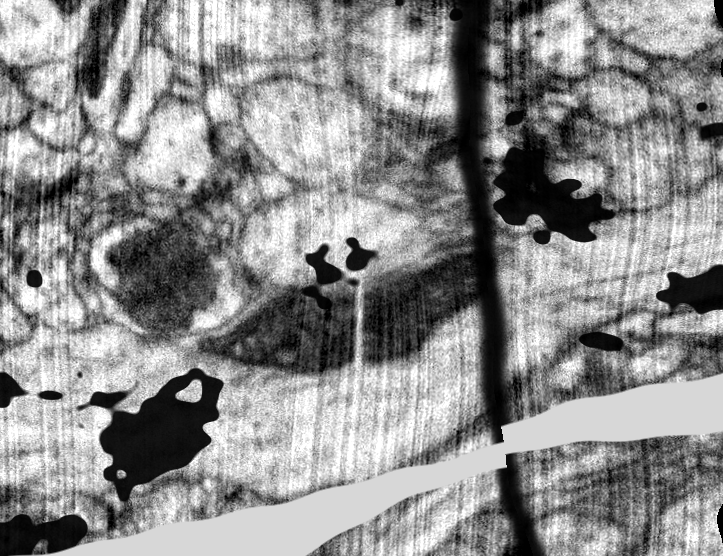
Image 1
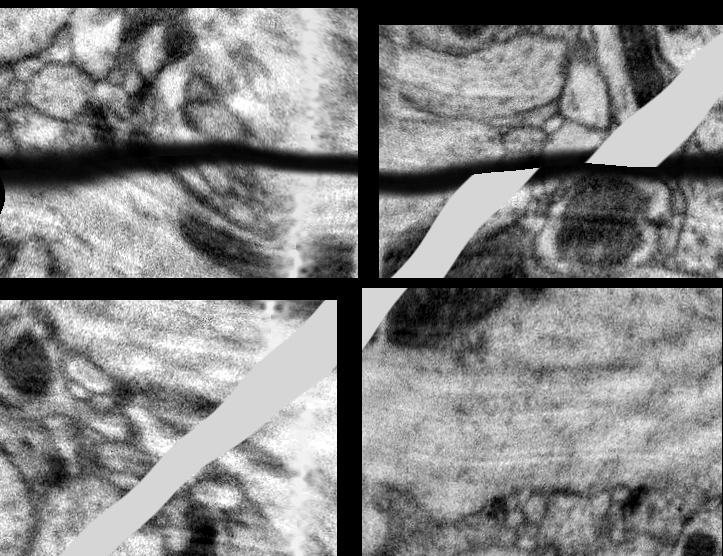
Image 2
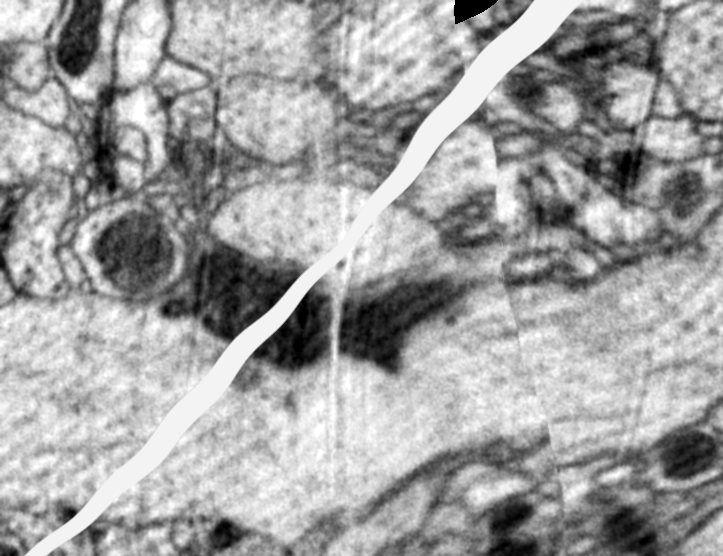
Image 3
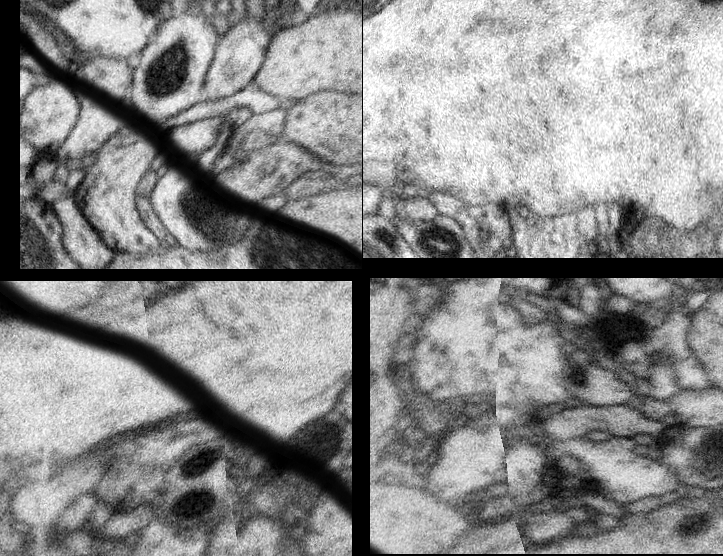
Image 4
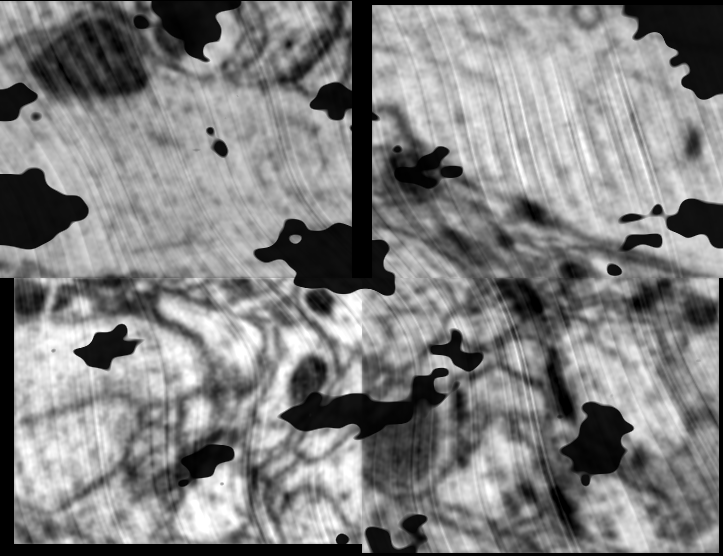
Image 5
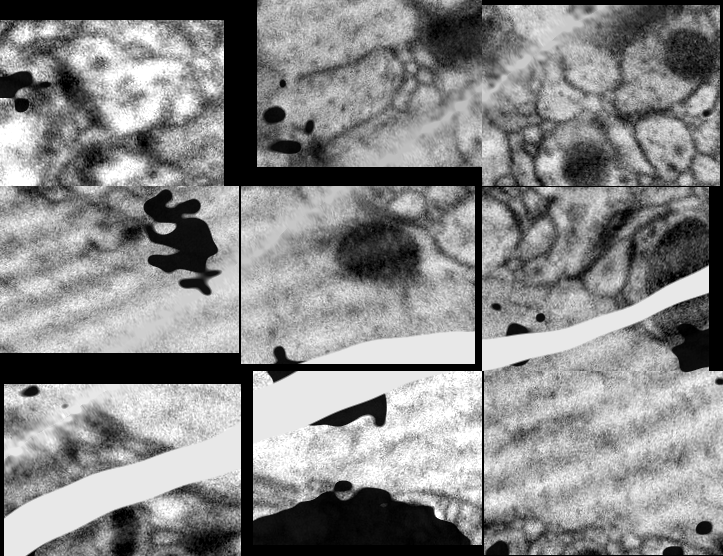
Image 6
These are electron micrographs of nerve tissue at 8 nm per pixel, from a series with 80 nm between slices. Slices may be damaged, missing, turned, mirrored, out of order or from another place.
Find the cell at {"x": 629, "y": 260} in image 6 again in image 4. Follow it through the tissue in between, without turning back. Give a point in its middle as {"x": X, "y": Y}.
{"x": 86, "y": 249}

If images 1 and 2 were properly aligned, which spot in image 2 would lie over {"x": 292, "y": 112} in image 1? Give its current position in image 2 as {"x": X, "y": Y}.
{"x": 449, "y": 147}

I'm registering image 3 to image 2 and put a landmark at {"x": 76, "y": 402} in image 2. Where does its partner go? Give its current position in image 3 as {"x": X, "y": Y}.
{"x": 626, "y": 477}

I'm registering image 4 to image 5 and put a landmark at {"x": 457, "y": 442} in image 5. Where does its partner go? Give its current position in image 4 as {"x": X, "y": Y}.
{"x": 663, "y": 452}

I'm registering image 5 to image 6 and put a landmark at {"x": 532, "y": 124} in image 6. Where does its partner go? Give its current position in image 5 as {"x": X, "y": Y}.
{"x": 282, "y": 468}

